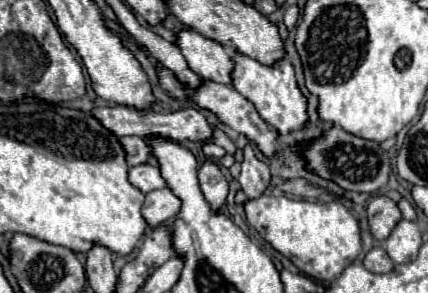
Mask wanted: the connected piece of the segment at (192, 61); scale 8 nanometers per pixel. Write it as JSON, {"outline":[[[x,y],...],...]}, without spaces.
{"outline":[[[182,29],[176,35],[176,45],[186,57],[188,67],[202,79],[230,85],[230,71],[234,69],[234,61],[218,41],[212,41],[198,31]]]}

